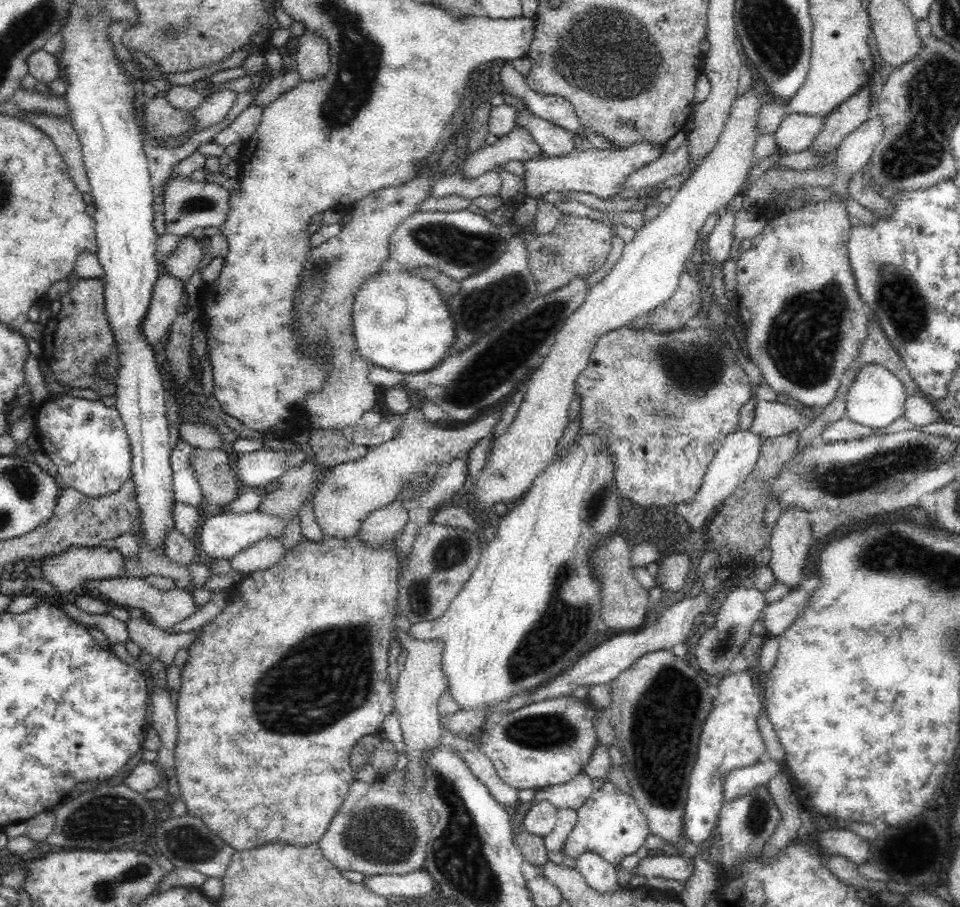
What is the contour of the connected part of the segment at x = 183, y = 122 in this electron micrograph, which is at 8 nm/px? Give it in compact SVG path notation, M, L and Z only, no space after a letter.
M165 97L147 99L147 103L144 108L143 124L148 138L164 140L168 136L184 134L194 126L194 121L186 112L174 109Z

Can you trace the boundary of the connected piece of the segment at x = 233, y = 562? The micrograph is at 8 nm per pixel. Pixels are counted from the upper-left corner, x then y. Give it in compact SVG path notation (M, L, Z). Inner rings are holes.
M284 534L272 539L263 539L252 544L244 551L238 552L229 559L231 571L250 576L258 570L270 570L282 564L286 560L285 554L294 547L286 547Z

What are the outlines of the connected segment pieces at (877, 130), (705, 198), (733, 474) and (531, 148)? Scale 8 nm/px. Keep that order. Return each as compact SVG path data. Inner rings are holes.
M873 117L863 122L854 132L851 132L837 147L838 154L836 154L835 164L838 170L835 172L835 181L829 188L832 192L840 194L840 196L846 197L846 186L848 186L848 180L852 174L863 170L868 164L869 160L873 156L875 146L881 141L884 134L884 125L879 117Z
M752 83L747 89L747 92L744 92L744 95L741 95L731 104L730 114L728 116L728 120L726 121L725 127L723 128L722 134L719 136L718 142L716 146L713 148L712 152L708 154L706 160L704 160L700 166L691 174L691 177L681 186L681 189L673 196L672 201L669 206L662 209L662 212L656 217L653 218L650 222L645 223L645 225L639 230L635 232L635 236L630 243L626 243L621 254L621 257L618 259L616 264L609 271L608 275L602 279L601 282L596 283L592 288L587 292L588 296L586 296L586 302L574 312L572 316L566 321L566 324L561 328L561 331L558 331L556 335L556 340L550 349L550 354L541 362L540 368L537 368L534 374L532 374L526 393L524 393L521 397L520 406L518 409L518 414L516 414L516 418L512 422L511 426L507 429L504 435L500 436L497 440L494 441L492 445L491 453L489 454L489 460L487 461L487 465L483 467L483 469L479 472L480 477L476 479L476 484L474 484L474 494L476 495L476 500L478 500L478 507L482 508L482 510L487 510L488 508L494 508L497 502L515 502L519 498L523 496L523 493L531 487L531 484L536 480L536 477L546 470L546 467L554 460L554 456L556 453L556 445L558 444L558 440L562 438L562 432L566 429L566 425L568 422L568 406L572 402L572 394L574 394L574 382L576 378L581 374L584 368L586 368L588 364L588 360L590 360L590 354L593 352L594 345L597 343L597 340L604 336L607 332L618 330L622 328L630 322L636 320L636 318L643 318L650 311L653 311L654 308L660 306L662 304L666 304L668 300L672 299L676 294L676 289L678 288L678 283L681 280L681 272L686 270L685 264L686 260L692 256L692 250L696 248L696 242L698 242L698 238L700 238L700 230L708 217L717 212L720 207L724 207L728 205L728 202L732 200L736 195L738 195L738 191L743 188L743 184L745 182L746 176L748 174L748 170L752 168L754 162L754 147L756 146L758 137L760 136L759 132L757 132L757 116L759 115L759 110L770 101L769 94L763 93L759 94L758 89L756 88L756 84Z
M740 429L729 434L725 441L718 447L713 461L708 465L702 484L696 493L692 504L678 504L674 507L675 513L680 514L694 532L700 533L698 528L705 529L704 523L718 506L726 501L734 489L756 468L757 460L761 455L761 446L764 438L750 430Z
M514 128L493 145L486 144L468 156L459 173L466 179L475 179L505 163L532 159L542 154L526 129Z

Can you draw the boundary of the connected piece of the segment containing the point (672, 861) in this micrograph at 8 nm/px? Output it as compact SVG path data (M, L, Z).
M662 855L643 858L637 864L637 874L648 879L663 878L667 881L678 881L684 886L690 878L691 870L682 857Z

